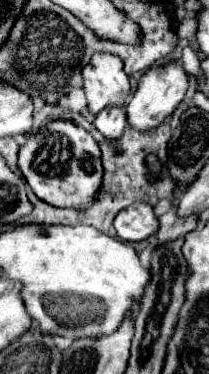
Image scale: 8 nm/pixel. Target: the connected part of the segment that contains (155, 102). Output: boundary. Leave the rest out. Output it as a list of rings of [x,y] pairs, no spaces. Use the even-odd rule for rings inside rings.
[[[168,61],[164,65],[152,67],[148,73],[142,75],[136,93],[132,95],[130,103],[126,105],[128,123],[138,131],[148,131],[148,129],[158,127],[172,115],[176,105],[184,99],[186,89],[188,89],[188,73],[184,71],[180,61]]]

